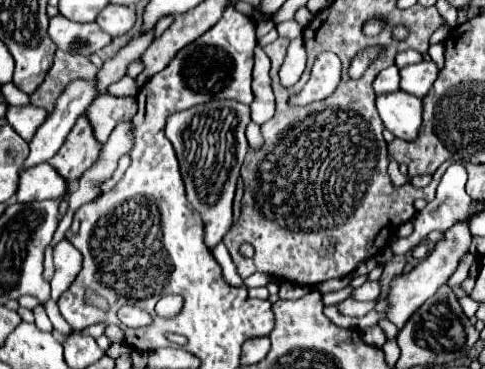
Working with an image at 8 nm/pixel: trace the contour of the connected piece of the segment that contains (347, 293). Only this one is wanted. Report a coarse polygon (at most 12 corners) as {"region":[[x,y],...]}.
{"region":[[353,287],[322,296],[324,306],[337,305],[351,297]]}

